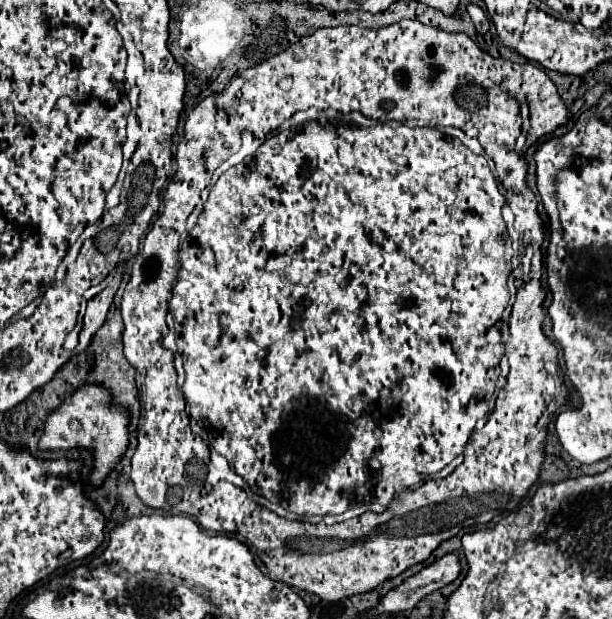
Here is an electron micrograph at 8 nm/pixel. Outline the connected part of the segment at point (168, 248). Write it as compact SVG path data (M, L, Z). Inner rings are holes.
M399 20L399 22L395 22L395 24L391 24L391 26L387 26L387 28L381 28L381 30L367 30L367 28L359 28L359 26L337 26L337 28L321 28L321 30L317 30L317 32L315 32L315 34L311 34L311 36L305 36L305 37L303 37L303 38L301 38L301 40L299 40L299 41L298 41L298 42L297 42L297 44L295 44L295 46L291 46L291 48L289 48L289 50L285 50L285 52L281 52L281 54L277 54L277 56L273 56L273 58L269 58L269 60L263 60L263 62L261 62L261 64L257 64L257 66L253 66L253 68L248 68L248 69L247 69L247 70L245 70L245 71L244 71L244 72L242 72L242 73L241 73L241 74L239 74L239 75L238 75L238 76L236 76L236 77L234 77L234 78L233 78L233 79L232 79L232 80L231 80L231 81L230 81L230 82L229 82L229 83L228 83L228 84L227 84L227 88L224 88L224 90L223 90L223 92L219 92L219 94L211 94L211 96L209 96L209 98L207 98L207 100L203 100L203 102L201 102L201 104L199 104L199 106L195 106L195 108L193 108L193 112L191 112L191 114L189 114L189 116L187 116L187 122L185 122L185 134L183 134L183 140L181 140L181 142L179 142L179 146L177 146L177 172L175 172L175 176L173 176L173 178L171 178L171 182L169 182L169 184L167 184L167 188L165 188L165 192L163 192L163 210L161 210L161 214L159 214L159 218L157 218L157 220L155 220L155 222L153 222L153 226L151 226L151 230L149 230L149 234L147 234L147 236L145 236L145 240L143 240L143 244L141 244L141 250L139 250L139 252L137 252L137 256L135 256L135 258L133 258L133 266L131 266L131 278L129 278L129 282L127 282L127 286L125 286L125 294L123 294L123 300L121 300L121 314L123 314L123 322L125 322L125 330L123 330L123 344L125 344L125 356L127 356L127 360L129 360L129 364L131 364L131 366L133 366L133 368L135 368L135 370L137 370L137 376L135 376L135 380L137 380L137 390L139 390L139 400L141 400L141 408L143 408L143 412L141 412L141 420L139 420L139 426L137 426L137 442L139 442L139 444L137 444L137 448L135 448L135 454L133 454L133 458L131 458L131 480L133 480L133 484L135 484L135 492L137 492L137 496L139 496L139 498L141 498L141 500L143 500L143 502L145 502L145 504L147 504L147 506L151 506L151 508L161 508L161 510L167 510L167 512L173 512L173 514L187 514L187 516L191 516L191 518L195 518L195 520L197 520L197 522L199 522L199 524L201 524L201 526L203 526L203 528L205 528L205 530L213 530L213 532L223 532L223 534L233 534L233 536L237 536L237 538L239 538L239 540L243 540L243 542L245 542L245 544L249 544L249 546L251 546L251 548L253 548L253 550L257 550L257 556L259 556L259 558L261 558L261 560L263 560L263 564L265 564L265 566L267 566L267 570L269 570L269 574L271 574L271 578L275 578L275 580L279 580L279 582L285 582L285 584L287 584L287 586L291 586L291 588L295 588L295 590L305 590L305 592L311 592L311 594L317 594L317 596L319 596L319 598L321 598L321 600L327 600L327 602L337 602L337 600L341 600L341 598L349 598L349 596L355 596L355 594L363 594L363 592L371 592L371 590L373 590L373 588L377 588L377 586L379 586L379 584L383 584L383 582L385 582L385 580L389 580L389 578L395 578L395 576L399 576L399 574L403 574L403 572L405 572L405 570L407 570L407 568L411 568L411 566L415 566L415 564L419 564L419 562L425 562L425 560L427 560L427 558L429 558L429 556L431 556L431 552L433 552L433 550L435 550L435 548L437 548L437 546L439 546L439 544L441 544L441 542L445 542L445 540L449 540L449 538L453 538L453 536L455 536L455 534L457 534L457 532L459 532L459 530L461 530L461 528L469 528L469 526L473 526L473 524L489 524L489 522L491 522L491 520L493 520L493 518L495 518L495 516L497 516L497 518L501 518L501 516L507 516L507 514L509 514L509 512L513 512L513 510L517 510L517 508L519 508L519 504L521 504L521 500L523 500L523 498L525 498L525 494L527 494L527 492L529 492L529 488L531 488L531 486L533 486L533 484L535 484L535 482L537 482L537 478L539 478L539 474L541 474L541 462L543 462L543 460L545 460L545 436L547 436L547 430L545 430L545 428L543 428L543 426L537 426L537 422L539 422L539 418L541 418L541 414L543 414L543 412L545 412L545 410L547 410L547 400L548 400L548 399L547 399L547 398L548 398L548 397L550 397L550 396L552 396L552 394L550 394L550 393L553 393L553 391L554 391L554 388L555 388L555 380L554 380L554 377L553 377L553 376L551 376L551 375L549 375L549 374L547 374L547 373L546 373L546 372L545 372L545 370L544 370L544 368L559 368L559 360L557 360L557 348L555 348L555 346L553 346L553 342L549 342L549 338L547 338L547 336L545 336L545 334L543 334L543 324L541 324L541 322L543 322L543 298L545 298L545 296L546 296L546 293L545 293L545 290L544 290L544 289L543 289L543 288L542 288L542 287L541 287L541 282L540 282L540 278L541 278L541 274L539 274L539 272L542 272L542 269L543 269L543 260L542 260L542 259L543 259L543 254L542 254L542 251L541 251L541 249L542 249L542 246L543 246L543 243L544 243L544 229L545 229L545 228L544 228L544 227L543 227L543 226L544 226L544 225L543 225L543 222L542 222L542 220L541 220L541 218L540 218L540 216L539 216L539 213L538 213L538 211L537 211L537 201L536 201L536 198L535 198L535 197L533 197L533 193L532 193L532 192L531 192L531 191L529 191L529 190L528 190L528 187L527 187L527 185L526 185L526 173L527 173L527 165L526 165L526 163L525 163L525 162L524 162L524 160L522 160L522 158L521 158L521 157L520 157L520 156L519 156L519 154L518 154L518 153L517 153L517 152L516 152L516 151L515 151L515 145L516 145L516 142L517 142L517 138L519 138L519 134L521 134L521 104L519 104L519 100L521 100L521 98L525 98L525 102L527 102L527 104L529 104L529 110L531 110L531 116L532 116L532 121L533 121L533 122L535 122L535 121L537 121L537 130L538 130L538 140L539 140L539 139L541 139L541 138L542 138L542 137L544 137L544 136L545 136L545 135L548 135L548 134L551 134L551 132L553 132L553 130L555 130L555 128L559 128L559 126L565 126L565 124L567 124L567 106L565 106L565 102L563 102L563 100L561 100L561 96L559 96L559 92L557 92L557 86L555 86L555 84L553 84L553 82L551 82L551 78L549 78L549 76L547 76L547 74L545 74L545 72L543 72L543 70L541 70L541 68L537 68L537 66L533 66L533 64L515 64L515 62L511 62L511 60L503 60L503 58L491 58L491 56L489 56L489 54L487 54L487 52L481 52L481 50L479 50L479 46L477 46L477 44L475 44L475 42L473 42L473 40L471 40L471 38L469 38L469 36L465 36L465 34L449 34L449 32L443 32L443 30L437 30L437 28L431 28L431 26L425 26L425 24L421 24L421 22L417 22L417 20ZM311 106L315 106L315 108L319 108L319 109L317 109L317 110L318 110L318 111L319 111L319 116L320 116L320 120L319 120L319 122L317 122L317 120L313 120L313 122L309 122L309 121L308 121L308 122L305 122L305 124L301 124L301 126L297 126L297 129L294 129L294 128L291 128L291 127L292 127L292 120L293 120L293 118L292 118L292 117L293 117L293 116L294 116L294 114L295 114L295 112L299 112L299 110L308 110L308 109L309 109L309 108L311 108ZM233 154L245 154L245 158L243 158L243 156L241 156L241 162L237 162L237 164L233 164L233 166L229 166L229 168L227 168L227 170L225 170L225 174L223 174L223 173L224 173L224 172L221 172L221 174L219 174L219 176L217 176L217 178L215 178L215 172L217 172L217 168L219 168L219 166L221 166L221 164L223 164L223 162L227 162L227 160L229 160L229 158L231 158L231 156L233 156ZM496 177L498 177L498 182L499 182L499 185L502 185L502 186L503 186L503 185L504 185L504 186L503 186L503 188L504 188L504 189L505 189L505 190L506 190L506 194L505 194L505 195L504 195L504 196L503 196L503 194L502 194L502 192L501 192L501 191L500 191L500 189L499 189L499 187L498 187L498 184L497 184L497 179L496 179ZM516 228L533 228L533 232L532 232L532 248L533 248L533 249L534 249L534 251L535 251L535 253L534 253L534 254L533 254L533 258L532 258L532 260L531 260L531 262L533 262L533 266L535 266L535 268L533 268L533 276L531 276L531 278L529 278L529 280L523 280L523 282L521 282L521 280L515 280L515 282L513 282L513 284L515 284L515 286L513 286L513 288L515 288L515 290L511 290L511 294L513 294L513 296L511 296L511 320L509 320L509 340L507 340L507 344L505 344L505 346L503 346L503 342L501 342L501 330L499 330L499 328L501 328L501 326L499 326L499 324L501 324L501 316L503 316L503 310L505 310L505 308L507 308L507 302L509 302L509 290L507 290L507 278L509 278L509 274L511 274L511 266L512 266L512 271L515 271L515 272L516 272L516 271L518 271L518 272L519 272L519 269L520 269L520 268L521 268L521 259L522 259L522 257L523 257L523 255L524 255L524 254L525 254L525 245L524 245L524 242L523 242L523 239L522 239L522 237L523 237L523 235L524 235L524 232L523 232L523 234L520 234L520 232L519 232L519 231L518 231L518 230L517 230L517 229L516 229ZM167 312L171 312L171 314L173 314L173 320L175 320L175 336L177 336L177 352L179 352L179 354L181 354L181 356L183 356L183 368L185 368L185 384L183 384L183 386L181 386L181 388L179 388L179 386L177 386L177 372L175 372L175 368L173 368L173 352L171 352L171 350L165 350L165 348L163 348L163 346L161 346L161 344L159 344L159 336L163 336L163 335L166 335L166 334L167 334L167 333L168 333L168 330L169 330L169 329L168 329L168 325L167 325L167 322L166 322L166 320L165 320L165 319L166 319L166 317L165 317L165 314L167 314ZM503 354L507 354L507 358L508 358L508 363L509 363L509 367L510 367L510 370L509 370L509 373L508 373L508 375L507 375L507 378L506 378L506 380L507 380L507 382L506 382L506 385L505 385L505 386L504 386L504 388L502 388L502 389L501 389L501 390L500 390L500 391L499 391L499 394L498 394L498 396L497 396L497 398L496 398L496 401L495 401L495 407L494 407L494 409L493 409L493 411L492 411L492 413L491 413L491 414L489 414L489 418L487 418L487 416L485 416L485 414L487 414L487 410L489 410L489 400L491 400L491 396L493 396L493 392L495 392L495 382L497 382L497 378L499 378L499 372L501 372L501 370L499 370L499 360L501 360L501 356L503 356ZM539 390L548 390L548 395L544 395L544 394L539 394ZM475 424L476 424L476 427L480 427L480 428L483 428L483 430L479 430L479 432L475 432L475 434L473 434L473 436L471 436L471 435L472 435L472 433L473 433L473 432L474 432L474 430L475 430ZM430 474L433 474L433 475L432 475L432 477L433 477L433 478L443 478L443 477L446 477L446 476L447 476L447 478L443 478L443 480L441 480L441 482L435 482L435 480L427 480L427 482L425 482L425 484L423 484L423 486L419 486L419 488L417 488L417 490L407 490L407 488L409 488L409 486L417 486L417 484L419 484L419 482L423 482L423 480L425 480L425 477L426 477L426 476L428 476L428 475L430 475ZM244 480L245 480L245 482L247 482L247 484L249 484L249 488L251 488L251 490L253 490L253 492L255 492L255 494L261 494L261 496L265 496L265 498L267 498L267 500L271 500L271 502L279 502L279 504L283 504L283 508L285 508L285 510L287 510L287 512L293 512L293 514L297 514L297 516L303 516L303 518L309 518L309 516L325 516L325 514L343 514L343 512L345 512L345 510L349 510L349 508L353 508L353 506L367 506L367 504L375 504L375 502L377 502L377 504L383 504L383 506L387 506L387 504L389 504L389 502L391 502L391 500L393 500L393 496L395 496L395 494L399 494L399 492L401 492L401 496L397 496L397 498L395 498L395 500L393 500L393 502L391 502L391 508L387 508L387 510L385 510L385 512L381 512L381 514L375 514L375 512L365 512L365 514L361 514L361 516L359 516L359 518L351 518L351 520L347 520L347 522L339 522L339 524L333 524L333 526L327 526L327 524L325 524L325 522L321 522L321 524L317 524L317 526L313 526L313 524L307 524L307 526L305 526L305 524L303 524L303 522L293 522L293 520L287 520L287 518L279 518L279 516L277 516L277 514L273 514L273 512L269 512L269 516L267 516L267 510L263 510L263 508L261 508L261 506L257 506L257 504L255 504L255 502L251 502L251 500L249 500L249 498L247 498L247 494L245 494L245 492L243 492L243 490L241 490L241 489L244 489L244 491L248 491L248 487L247 487L247 486L248 486L248 485L247 485L247 484L246 484L246 483L245 483L245 482L244 482Z

